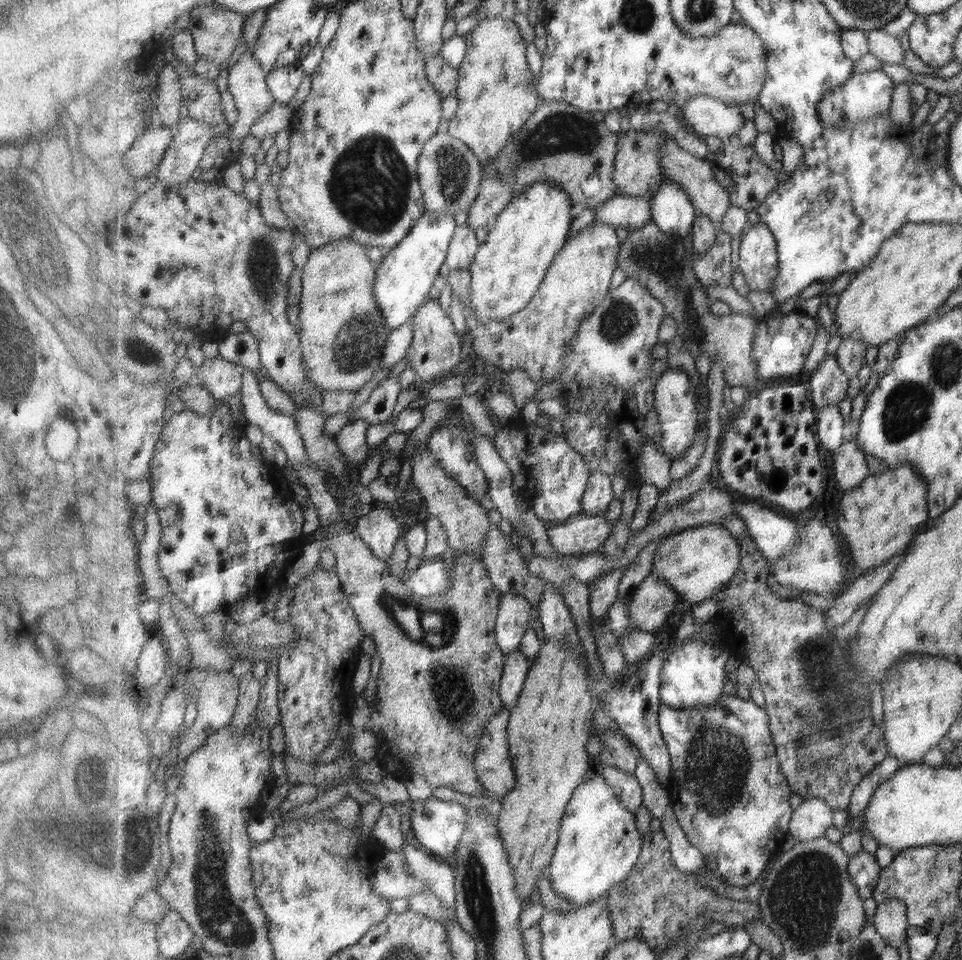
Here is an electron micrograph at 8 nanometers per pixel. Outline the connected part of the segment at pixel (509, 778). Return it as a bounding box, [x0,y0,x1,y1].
[475,707,517,801]

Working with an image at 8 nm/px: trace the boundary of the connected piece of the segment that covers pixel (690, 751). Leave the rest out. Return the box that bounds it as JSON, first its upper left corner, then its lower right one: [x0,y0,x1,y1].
[659,694,794,887]

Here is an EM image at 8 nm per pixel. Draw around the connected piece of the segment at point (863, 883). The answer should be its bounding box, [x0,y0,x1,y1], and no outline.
[848,849,882,900]

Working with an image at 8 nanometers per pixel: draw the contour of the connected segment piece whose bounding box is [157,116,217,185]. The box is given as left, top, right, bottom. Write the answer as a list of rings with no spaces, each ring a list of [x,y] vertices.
[[[190,116],[180,120],[175,138],[158,166],[157,180],[169,185],[188,181],[200,167],[208,144],[217,137],[213,125]]]

